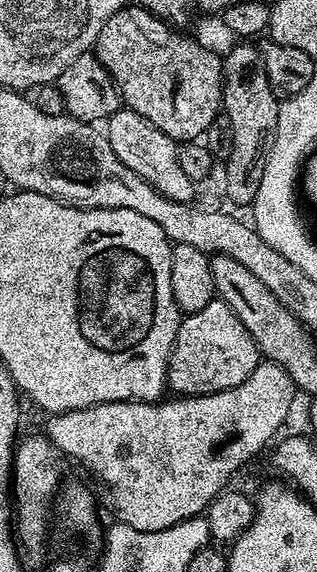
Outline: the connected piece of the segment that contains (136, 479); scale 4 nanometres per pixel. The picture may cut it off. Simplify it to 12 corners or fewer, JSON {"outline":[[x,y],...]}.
{"outline":[[277,362],[234,388],[103,402],[46,436],[115,521],[203,515],[281,433]]}

